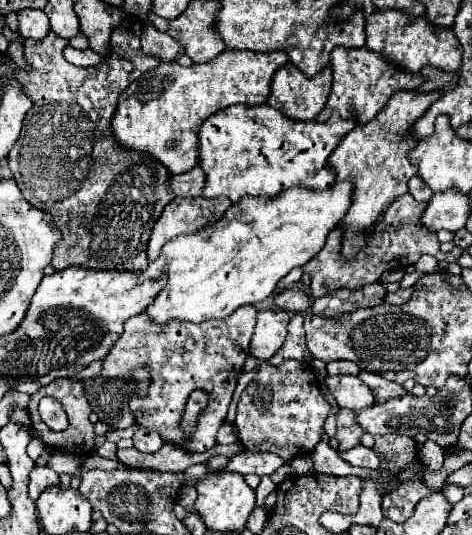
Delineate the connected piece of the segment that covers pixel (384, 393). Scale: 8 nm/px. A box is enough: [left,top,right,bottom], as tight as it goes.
[360,370,408,404]

